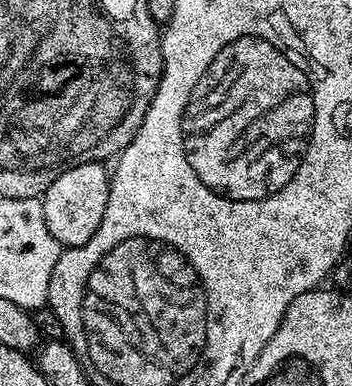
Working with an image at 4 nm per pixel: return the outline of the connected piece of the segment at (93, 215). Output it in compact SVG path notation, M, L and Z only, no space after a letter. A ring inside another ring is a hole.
M86 163L77 165L61 177L57 177L41 196L47 234L60 244L60 248L80 247L97 233L97 225L101 225L101 217L105 217L105 205L109 201L111 176L103 163Z

